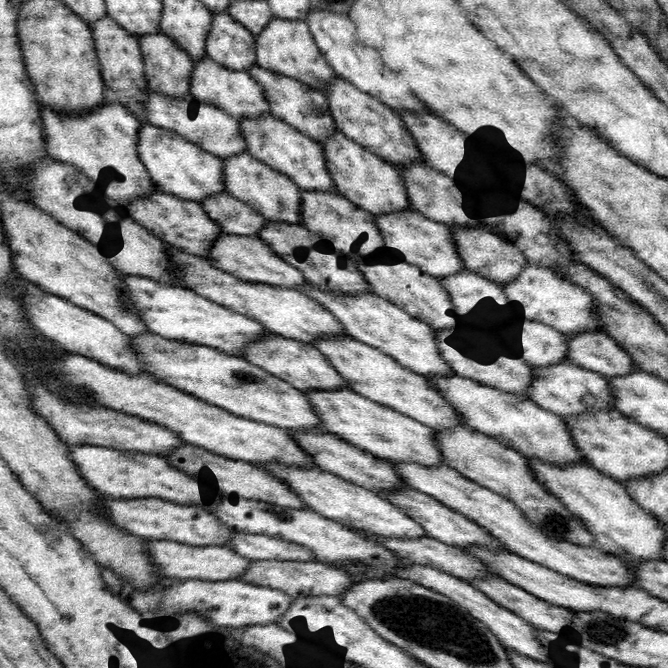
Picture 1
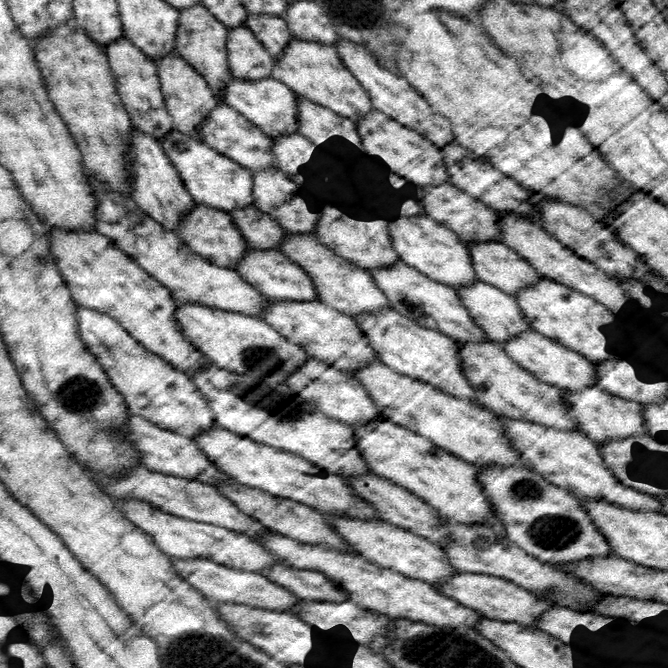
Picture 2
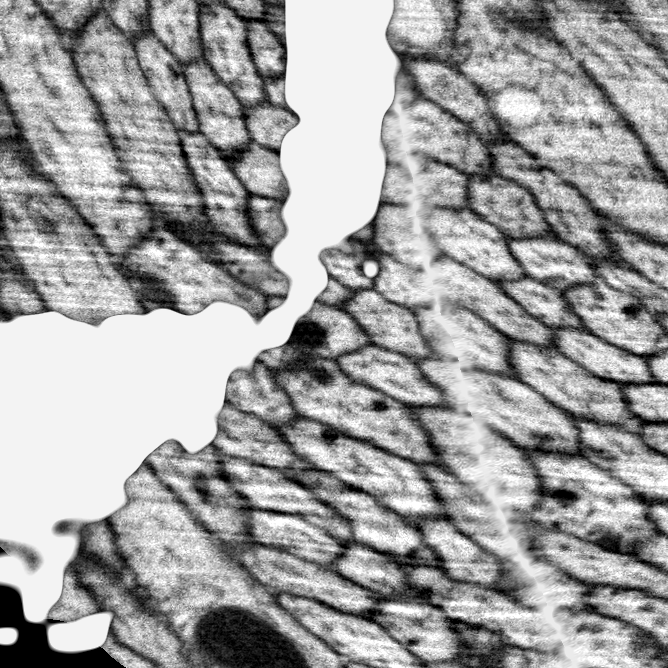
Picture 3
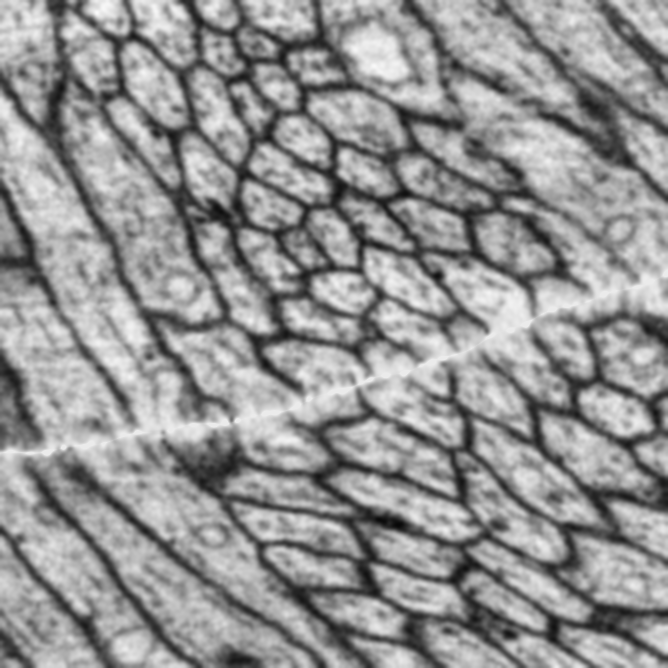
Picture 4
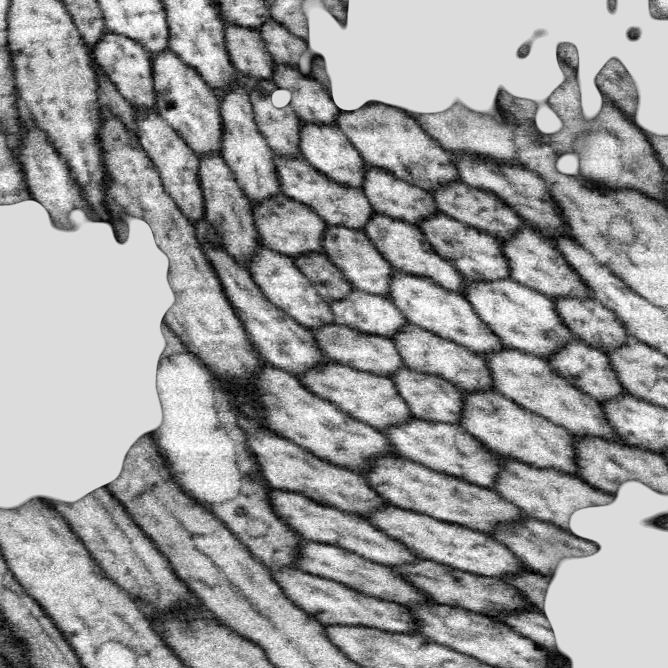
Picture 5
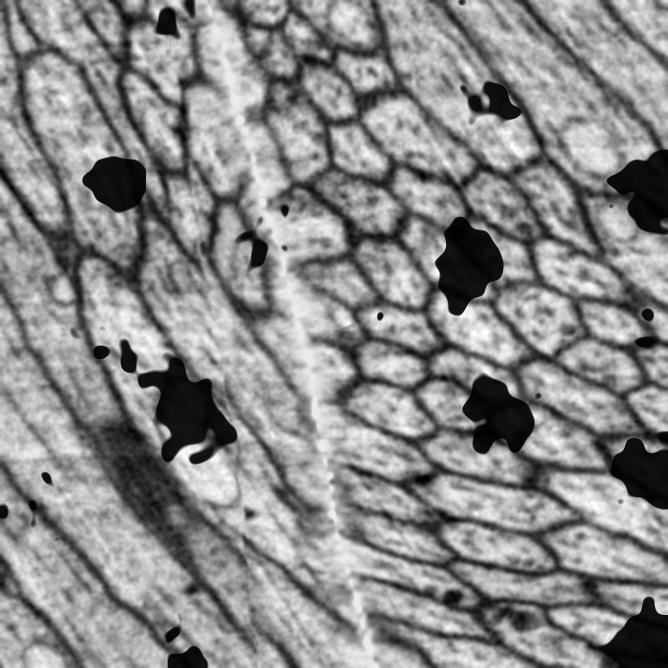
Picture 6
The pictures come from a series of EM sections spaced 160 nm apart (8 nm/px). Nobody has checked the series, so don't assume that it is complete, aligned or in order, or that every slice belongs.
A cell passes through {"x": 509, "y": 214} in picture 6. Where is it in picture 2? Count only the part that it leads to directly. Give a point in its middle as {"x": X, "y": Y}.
{"x": 401, "y": 149}

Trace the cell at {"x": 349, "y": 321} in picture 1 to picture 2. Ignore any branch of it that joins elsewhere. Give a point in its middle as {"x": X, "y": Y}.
{"x": 427, "y": 355}

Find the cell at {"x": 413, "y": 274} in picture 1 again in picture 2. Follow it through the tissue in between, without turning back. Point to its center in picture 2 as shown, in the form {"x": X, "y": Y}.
{"x": 429, "y": 305}

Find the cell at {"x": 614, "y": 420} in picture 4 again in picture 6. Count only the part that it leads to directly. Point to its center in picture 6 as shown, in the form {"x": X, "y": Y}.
{"x": 665, "y": 412}

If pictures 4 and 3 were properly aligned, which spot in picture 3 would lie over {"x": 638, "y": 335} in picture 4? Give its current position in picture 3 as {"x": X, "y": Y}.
{"x": 645, "y": 315}

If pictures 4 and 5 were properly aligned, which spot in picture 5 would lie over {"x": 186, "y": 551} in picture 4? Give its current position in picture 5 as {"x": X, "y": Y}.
{"x": 179, "y": 558}

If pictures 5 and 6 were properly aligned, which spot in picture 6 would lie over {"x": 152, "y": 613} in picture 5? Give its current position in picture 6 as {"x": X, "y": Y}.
{"x": 162, "y": 619}

